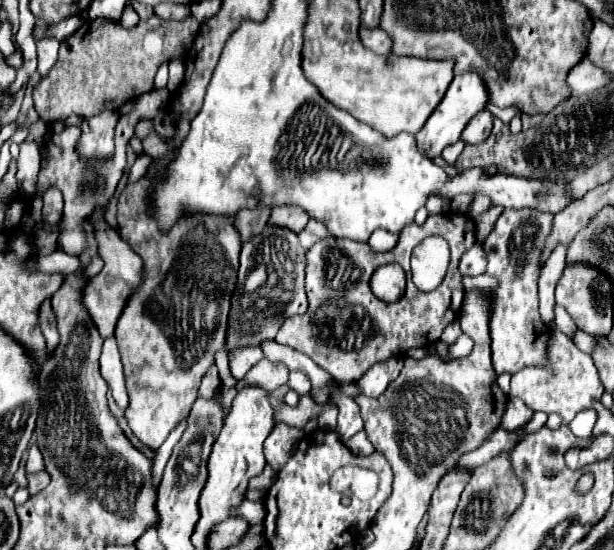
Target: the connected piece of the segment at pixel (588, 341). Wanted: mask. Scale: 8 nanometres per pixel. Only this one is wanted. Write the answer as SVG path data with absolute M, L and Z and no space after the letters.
M578 330L578 334L574 336L574 344L576 344L582 352L592 354L594 348L598 346L598 336L592 336L592 334L586 334L586 332Z

